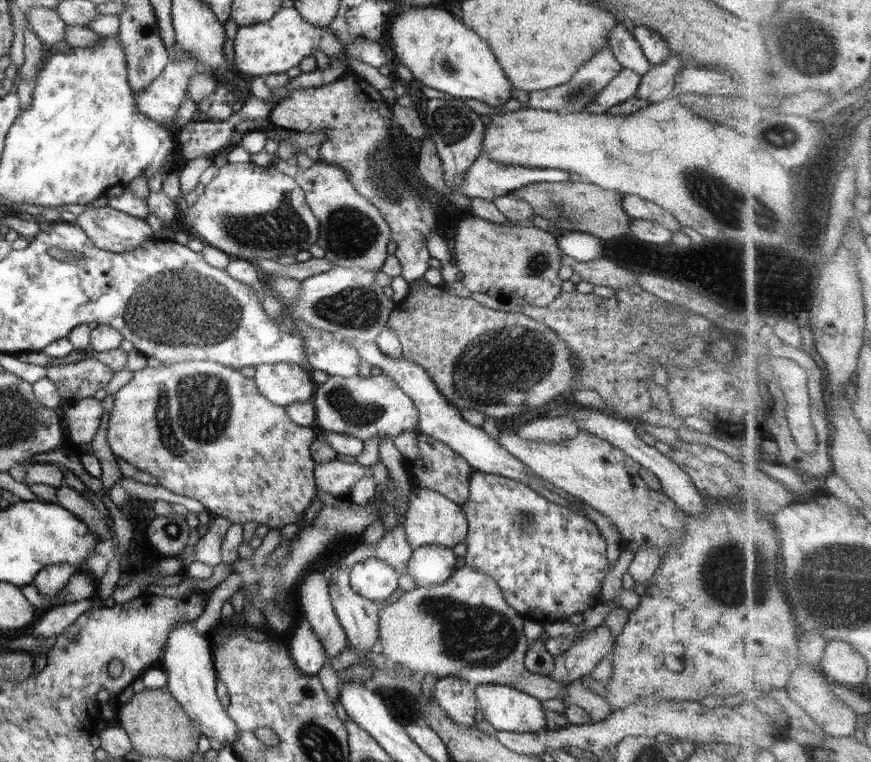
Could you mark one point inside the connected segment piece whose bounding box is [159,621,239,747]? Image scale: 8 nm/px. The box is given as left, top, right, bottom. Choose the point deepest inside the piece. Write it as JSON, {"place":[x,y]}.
{"place":[187,658]}

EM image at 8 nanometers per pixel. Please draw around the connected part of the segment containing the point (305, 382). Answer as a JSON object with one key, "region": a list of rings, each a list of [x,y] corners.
{"region":[[[289,362],[260,364],[256,366],[253,379],[262,397],[270,400],[275,406],[282,406],[284,408],[292,406],[294,402],[311,400],[314,389],[317,386],[307,367]]]}

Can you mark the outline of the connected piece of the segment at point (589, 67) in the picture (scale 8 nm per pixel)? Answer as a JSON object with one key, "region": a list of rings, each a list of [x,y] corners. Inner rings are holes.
{"region":[[[607,46],[601,48],[590,58],[590,62],[586,62],[584,66],[580,66],[575,71],[574,76],[569,81],[561,85],[550,87],[546,90],[537,90],[529,92],[529,108],[536,110],[548,110],[560,114],[587,112],[587,104],[607,85],[610,81],[622,71],[622,65],[616,61],[612,50]]]}

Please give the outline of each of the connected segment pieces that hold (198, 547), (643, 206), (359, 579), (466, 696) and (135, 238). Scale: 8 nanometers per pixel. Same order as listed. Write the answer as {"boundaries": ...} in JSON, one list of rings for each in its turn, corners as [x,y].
{"boundaries":[[[[217,516],[210,530],[202,530],[198,543],[194,545],[196,561],[215,567],[223,562],[221,553],[222,538],[228,531],[231,522],[223,516]]],[[[623,195],[621,199],[622,209],[632,219],[656,221],[664,225],[668,230],[672,230],[672,232],[680,230],[680,221],[677,221],[675,216],[662,209],[658,204],[644,200],[636,195]]],[[[377,558],[355,564],[349,571],[349,583],[354,592],[373,602],[386,600],[398,589],[400,574]]],[[[448,676],[438,679],[434,686],[434,698],[454,722],[465,727],[476,727],[474,715],[478,706],[474,689],[474,684]]],[[[110,206],[90,207],[77,216],[74,223],[98,248],[116,254],[136,250],[156,238],[146,219]]]]}

